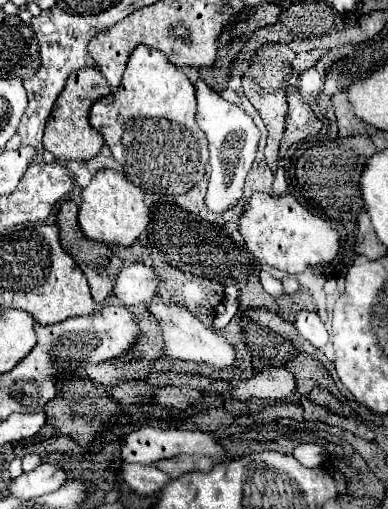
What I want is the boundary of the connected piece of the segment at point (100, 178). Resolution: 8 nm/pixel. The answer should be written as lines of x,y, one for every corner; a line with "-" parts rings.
99,170
91,184
83,188
79,206
79,226
87,238
103,244
133,244
149,226
151,210
145,204
145,194
141,188
131,184
123,174
115,170

